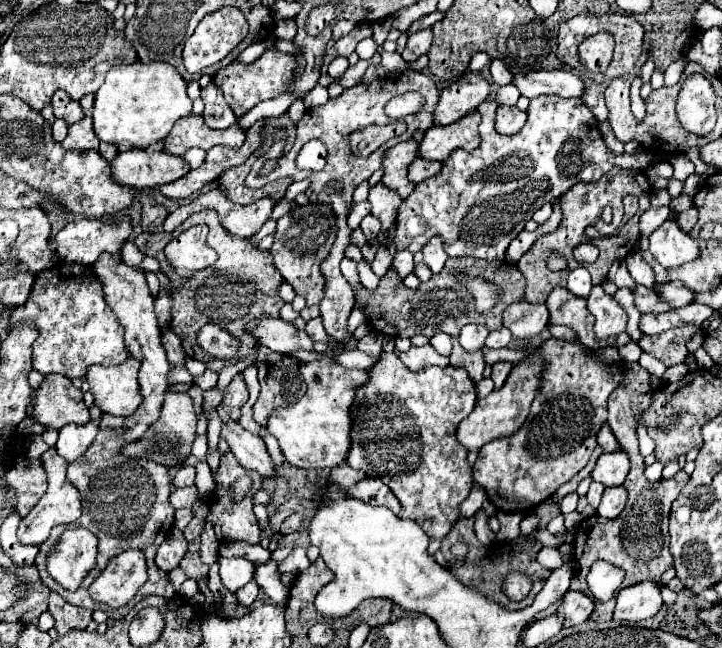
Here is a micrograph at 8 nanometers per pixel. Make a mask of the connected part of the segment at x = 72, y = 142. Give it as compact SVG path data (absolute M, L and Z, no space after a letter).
M86 113L82 121L74 123L68 127L68 135L66 139L62 141L62 147L64 149L74 149L74 151L88 151L88 149L94 149L98 151L104 159L112 161L118 153L116 145L110 145L110 143L104 143L100 141L96 135L94 135L94 129L92 129L92 115Z

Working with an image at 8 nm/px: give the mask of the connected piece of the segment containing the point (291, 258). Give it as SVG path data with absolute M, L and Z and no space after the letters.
M304 205L298 209L290 209L284 217L278 219L278 227L274 233L274 245L270 249L274 257L276 269L282 277L294 287L296 295L302 295L308 305L316 305L324 297L324 275L320 271L320 263L328 257L334 241L336 241L338 225L332 207L328 205Z

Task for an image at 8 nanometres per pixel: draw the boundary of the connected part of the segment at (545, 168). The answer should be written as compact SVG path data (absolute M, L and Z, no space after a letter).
M542 95L530 101L530 113L524 129L516 135L498 135L494 129L494 111L496 103L486 101L478 107L482 115L480 123L480 147L476 151L454 151L450 161L442 165L442 171L422 183L416 185L414 193L406 197L398 211L396 221L396 249L406 249L410 253L420 251L432 235L442 237L446 253L450 257L476 257L486 261L504 259L510 241L524 229L524 223L532 219L534 211L538 211L544 203L556 201L576 183L592 183L598 181L610 167L620 165L626 169L644 169L652 163L652 153L642 151L638 155L614 155L604 143L598 121L592 111L580 99L562 99L554 95Z

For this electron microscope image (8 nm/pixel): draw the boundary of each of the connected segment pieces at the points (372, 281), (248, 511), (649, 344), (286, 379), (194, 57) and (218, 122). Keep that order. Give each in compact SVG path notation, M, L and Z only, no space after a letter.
M361 259L358 262L357 269L362 285L368 290L375 290L379 285L380 278L374 274L371 266L365 260Z
M228 451L226 455L222 455L220 459L220 467L218 471L222 471L216 479L216 489L214 489L214 495L208 499L208 521L212 523L214 527L214 533L216 533L216 539L218 541L244 541L244 543L258 543L260 541L260 529L258 529L258 519L252 511L254 503L252 503L252 497L246 497L240 505L232 503L230 501L230 491L228 491L228 485L236 481L236 477L240 475L252 475L252 481L254 481L254 491L262 489L262 477L258 473L250 473L246 471L238 461L236 457L232 455L232 451Z
M678 327L678 329L670 329L664 331L662 335L644 335L638 345L642 347L642 351L658 357L664 365L672 367L682 363L686 357L686 341L700 331L700 327Z
M258 345L258 349L260 351L256 357L256 367L262 391L254 405L254 419L262 427L266 427L268 415L274 409L292 405L304 395L306 383L300 375L296 359L292 359L290 355L274 353L262 345Z
M222 7L214 11L214 15L206 15L206 19L202 19L202 23L196 27L196 33L184 45L182 58L186 69L190 73L200 73L202 69L222 61L246 35L248 35L248 21L240 9Z
M210 81L210 85L202 89L202 101L206 105L202 117L210 129L226 129L232 123L236 123L236 115L224 101L224 95L214 81Z

